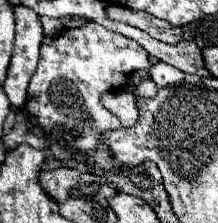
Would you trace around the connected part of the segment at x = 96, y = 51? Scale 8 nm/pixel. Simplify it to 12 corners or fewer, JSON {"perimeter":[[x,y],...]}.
{"perimeter":[[97,22],[45,36],[25,108],[71,150],[109,150],[121,128],[101,96],[149,70],[143,46]]}

